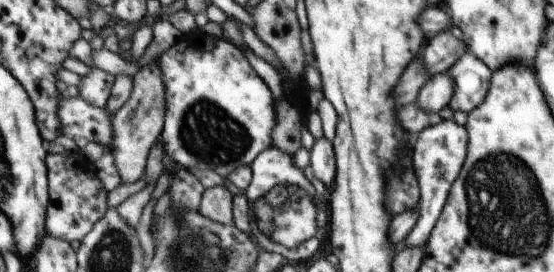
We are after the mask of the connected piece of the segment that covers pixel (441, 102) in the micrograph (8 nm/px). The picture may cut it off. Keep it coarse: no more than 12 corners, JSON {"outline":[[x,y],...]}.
{"outline":[[438,73],[420,89],[416,105],[438,113],[454,95],[454,79]]}

